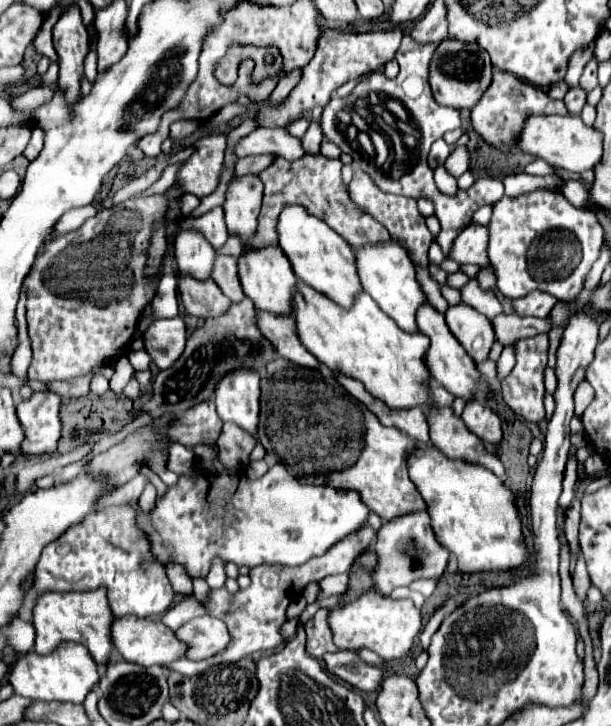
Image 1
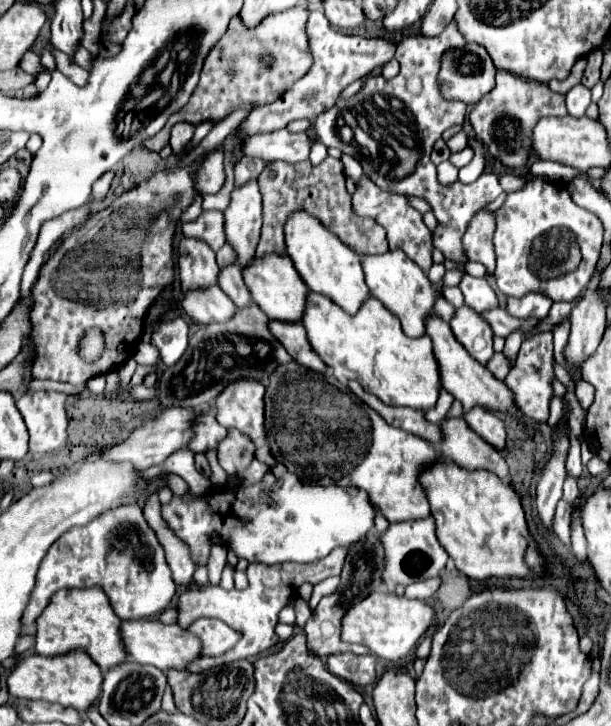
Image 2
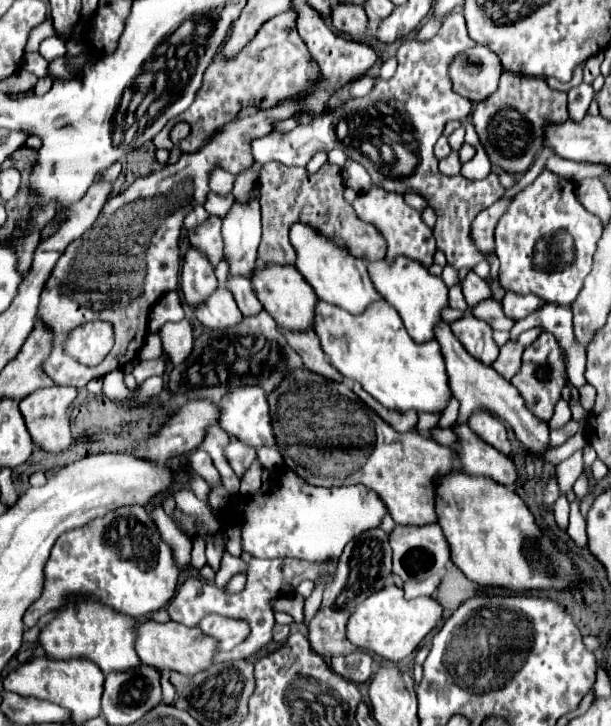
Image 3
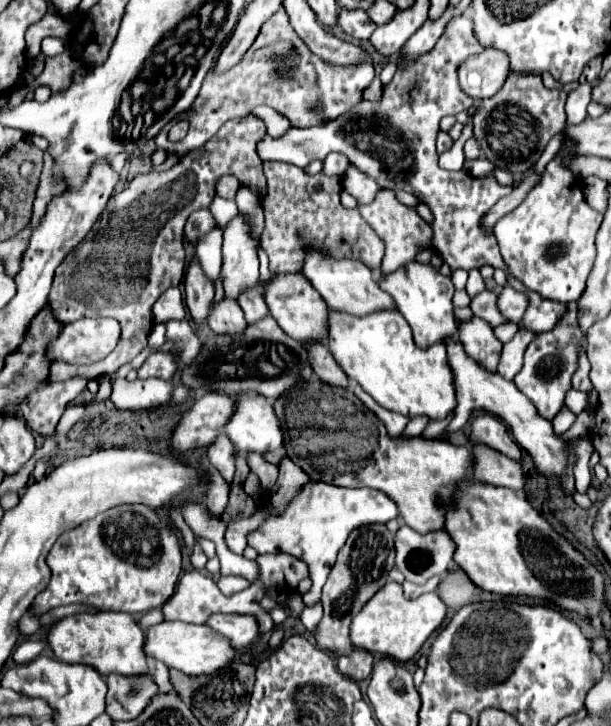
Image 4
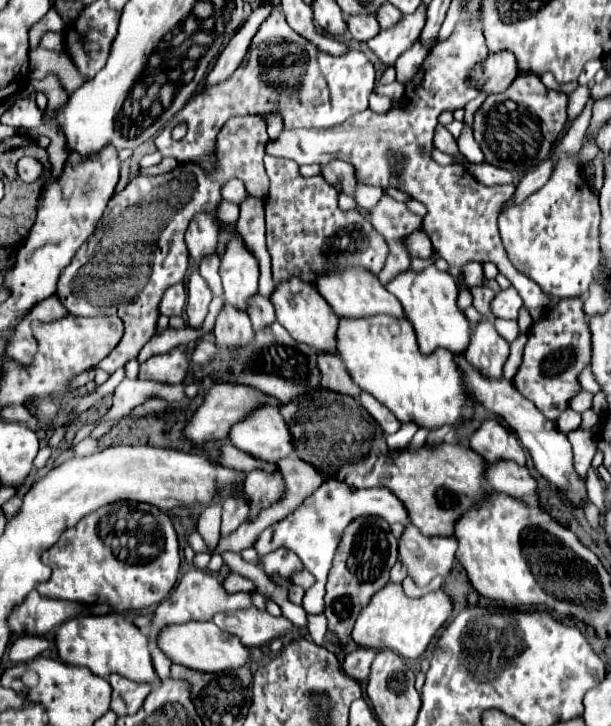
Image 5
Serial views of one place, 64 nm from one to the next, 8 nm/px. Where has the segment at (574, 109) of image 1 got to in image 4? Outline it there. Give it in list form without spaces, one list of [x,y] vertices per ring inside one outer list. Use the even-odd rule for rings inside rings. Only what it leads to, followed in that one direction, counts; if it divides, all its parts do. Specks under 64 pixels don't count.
[[[580,84],[576,90],[572,90],[568,94],[568,100],[566,100],[568,124],[580,124],[588,116],[586,106],[592,100],[590,96],[592,96],[592,86],[590,84]]]

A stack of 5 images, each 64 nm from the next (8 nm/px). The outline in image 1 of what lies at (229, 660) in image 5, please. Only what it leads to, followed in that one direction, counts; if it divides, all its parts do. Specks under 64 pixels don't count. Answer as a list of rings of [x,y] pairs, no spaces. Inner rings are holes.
[[[124,616],[124,618],[114,618],[112,622],[112,644],[116,648],[116,654],[124,658],[126,662],[134,662],[140,666],[164,666],[170,664],[178,658],[184,656],[186,644],[182,644],[170,628],[166,628],[162,622],[154,622],[150,618],[136,618],[136,616]]]

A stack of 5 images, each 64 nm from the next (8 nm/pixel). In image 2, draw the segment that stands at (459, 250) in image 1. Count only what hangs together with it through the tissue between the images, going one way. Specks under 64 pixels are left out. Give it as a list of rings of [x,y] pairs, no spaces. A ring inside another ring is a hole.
[[[480,210],[462,238],[466,260],[482,262],[492,276],[494,272],[494,250],[492,250],[492,234],[494,234],[494,212]]]

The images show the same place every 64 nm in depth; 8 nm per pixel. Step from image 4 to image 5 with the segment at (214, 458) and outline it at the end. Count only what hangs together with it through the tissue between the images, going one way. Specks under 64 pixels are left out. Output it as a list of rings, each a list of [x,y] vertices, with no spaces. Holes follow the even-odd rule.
[[[224,442],[220,446],[220,463],[224,466],[236,468],[236,470],[244,470],[244,472],[252,472],[252,470],[262,470],[262,472],[274,472],[276,466],[270,462],[264,462],[260,458],[252,458],[250,454],[236,450],[230,442]]]

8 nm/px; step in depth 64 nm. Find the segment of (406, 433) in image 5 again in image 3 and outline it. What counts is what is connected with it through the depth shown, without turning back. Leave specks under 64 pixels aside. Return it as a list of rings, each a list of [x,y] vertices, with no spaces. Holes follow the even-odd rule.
[[[420,414],[418,424],[416,424],[416,432],[424,434],[426,430],[434,428],[438,424],[438,420],[440,420],[440,414]]]

